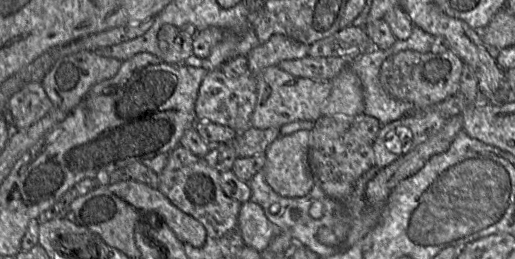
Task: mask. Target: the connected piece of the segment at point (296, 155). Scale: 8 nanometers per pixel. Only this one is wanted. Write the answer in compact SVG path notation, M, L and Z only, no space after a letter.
M300 130L286 136L279 136L265 151L266 161L262 168L266 181L274 192L285 198L306 196L314 186L314 178L309 167L311 130Z

